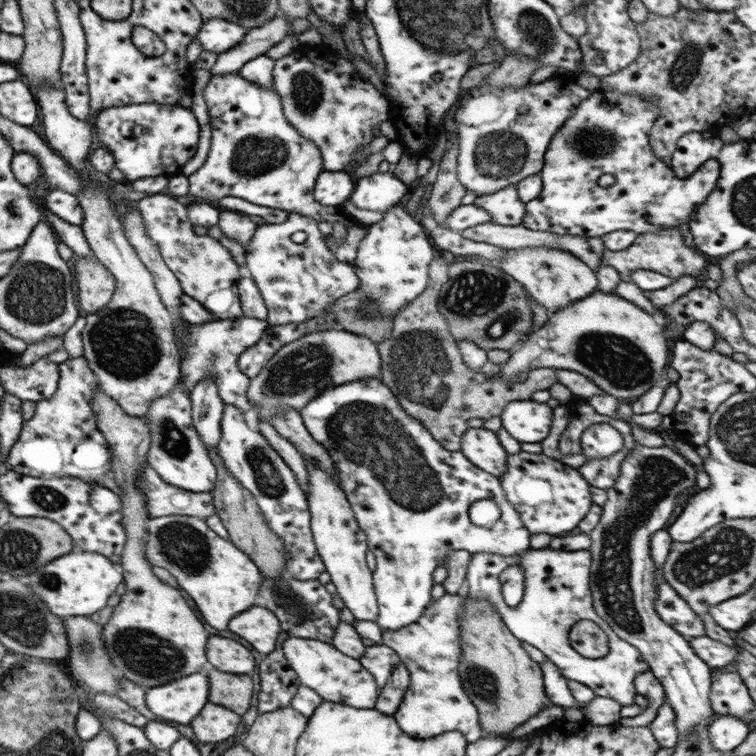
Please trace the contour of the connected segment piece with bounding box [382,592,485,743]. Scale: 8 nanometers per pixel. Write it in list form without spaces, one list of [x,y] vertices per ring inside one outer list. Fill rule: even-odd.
[[[463,592],[456,595],[446,593],[433,603],[429,603],[424,609],[423,615],[415,623],[397,631],[383,631],[382,644],[388,645],[390,649],[399,654],[410,676],[408,690],[406,690],[403,701],[393,715],[393,718],[398,722],[398,727],[408,736],[429,739],[443,732],[458,731],[466,737],[468,743],[476,742],[485,736],[482,727],[480,727],[478,710],[474,708],[474,704],[466,696],[458,672],[460,654],[462,654],[460,619],[464,612],[464,605]]]

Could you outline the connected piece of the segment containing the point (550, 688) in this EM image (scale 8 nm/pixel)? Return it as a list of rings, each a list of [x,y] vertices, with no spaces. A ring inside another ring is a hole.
[[[544,660],[540,664],[543,672],[544,692],[546,696],[552,701],[554,706],[560,707],[563,711],[567,708],[580,707],[577,700],[572,697],[568,685],[568,679],[560,674],[560,670],[552,664],[550,660]]]

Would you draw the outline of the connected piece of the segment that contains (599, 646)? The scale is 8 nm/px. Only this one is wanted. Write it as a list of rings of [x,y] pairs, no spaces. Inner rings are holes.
[[[581,620],[569,632],[572,649],[590,659],[600,659],[609,652],[608,635],[595,622]]]

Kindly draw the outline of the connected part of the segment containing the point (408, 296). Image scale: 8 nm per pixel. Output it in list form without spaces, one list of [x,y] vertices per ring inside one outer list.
[[[404,205],[390,208],[382,220],[368,226],[368,234],[360,240],[353,267],[360,289],[378,305],[384,315],[398,315],[412,300],[426,290],[429,283],[429,264],[434,248],[427,240],[422,225],[406,212]]]

